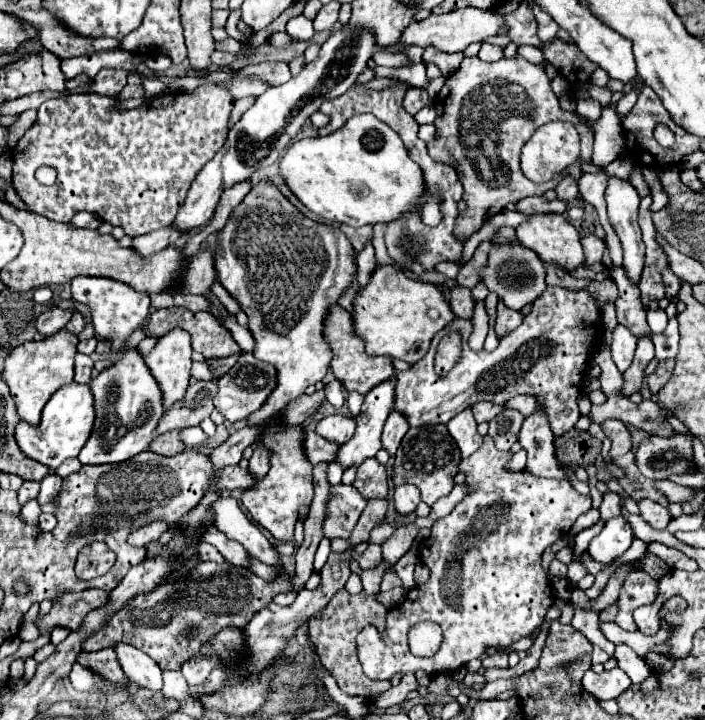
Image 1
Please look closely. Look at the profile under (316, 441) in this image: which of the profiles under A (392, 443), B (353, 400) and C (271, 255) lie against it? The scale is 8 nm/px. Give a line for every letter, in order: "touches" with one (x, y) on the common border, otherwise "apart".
A: apart
B: apart
C: touches (305, 450)

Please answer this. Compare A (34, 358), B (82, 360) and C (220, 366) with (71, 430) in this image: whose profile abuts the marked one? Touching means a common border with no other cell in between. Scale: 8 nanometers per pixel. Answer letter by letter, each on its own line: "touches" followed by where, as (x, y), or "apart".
A: touches (44, 405)
B: touches (80, 382)
C: apart

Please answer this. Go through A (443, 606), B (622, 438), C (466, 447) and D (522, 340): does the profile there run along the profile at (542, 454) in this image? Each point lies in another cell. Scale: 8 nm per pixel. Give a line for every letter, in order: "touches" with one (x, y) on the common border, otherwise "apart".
A: touches (546, 477)
B: apart
C: apart
D: touches (548, 417)

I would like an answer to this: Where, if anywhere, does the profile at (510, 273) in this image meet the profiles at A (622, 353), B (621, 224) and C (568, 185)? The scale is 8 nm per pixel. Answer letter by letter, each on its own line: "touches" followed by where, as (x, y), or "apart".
A: apart
B: apart
C: apart

